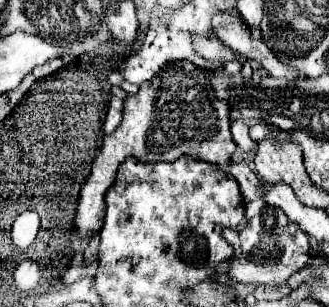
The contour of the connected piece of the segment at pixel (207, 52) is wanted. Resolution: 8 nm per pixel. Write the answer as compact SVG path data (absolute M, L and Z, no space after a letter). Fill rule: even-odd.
M197 38L195 44L197 44L197 52L199 52L201 56L205 56L207 60L217 60L217 58L221 58L221 62L225 64L225 62L237 58L237 56L235 56L227 46L223 46L219 40Z

